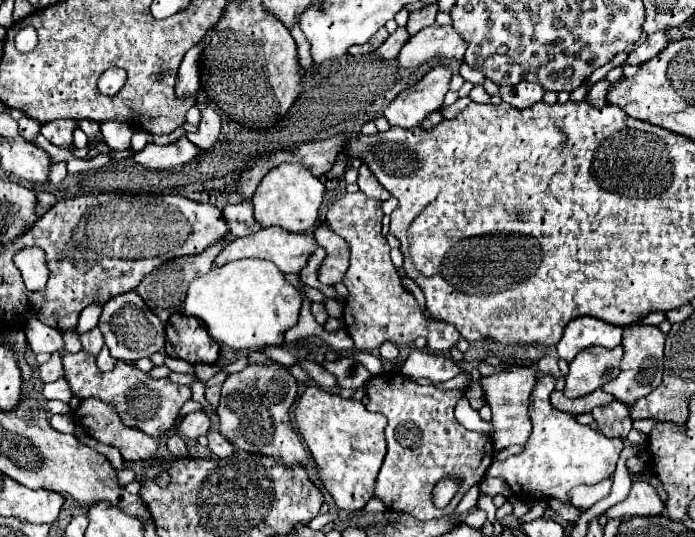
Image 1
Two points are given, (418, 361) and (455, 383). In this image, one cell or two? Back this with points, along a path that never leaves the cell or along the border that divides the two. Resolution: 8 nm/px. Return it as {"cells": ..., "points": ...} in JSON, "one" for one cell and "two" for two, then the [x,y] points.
{"cells":"two","points":[[416,380],[420,378],[428,378],[429,380],[435,382],[446,382],[448,380],[455,378],[461,372],[463,372]]}

